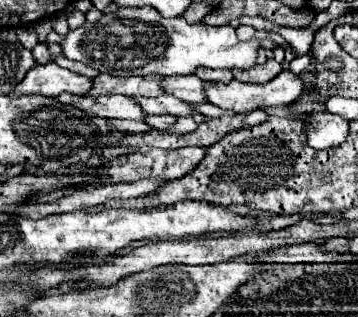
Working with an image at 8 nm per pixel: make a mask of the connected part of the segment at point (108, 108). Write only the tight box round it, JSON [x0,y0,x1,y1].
[55,92,145,120]

